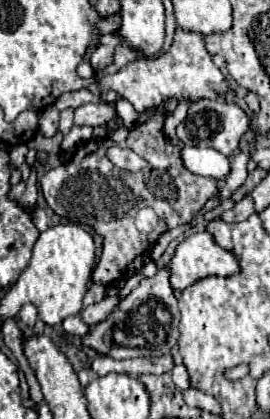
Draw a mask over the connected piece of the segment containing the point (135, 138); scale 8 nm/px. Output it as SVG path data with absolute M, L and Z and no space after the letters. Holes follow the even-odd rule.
M160 107L144 123L136 125L128 135L128 141L124 141L124 147L130 147L148 161L146 171L128 173L112 163L100 163L100 143L96 145L96 141L90 141L76 149L68 163L46 171L46 175L40 179L40 187L50 209L54 209L54 213L60 217L72 217L72 213L94 213L94 231L104 237L104 251L92 273L92 281L96 285L110 285L112 281L120 279L126 267L136 257L150 251L164 231L190 223L206 201L218 191L216 179L194 175L184 167L180 159L182 147L172 143L162 131L164 119L166 111ZM142 207L152 207L158 213L158 227L148 235L134 227L136 211Z

